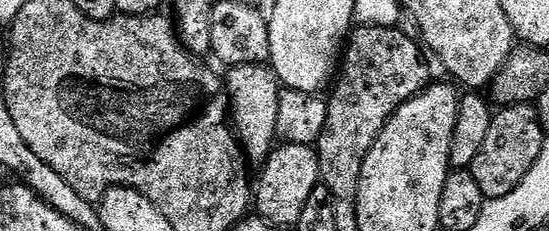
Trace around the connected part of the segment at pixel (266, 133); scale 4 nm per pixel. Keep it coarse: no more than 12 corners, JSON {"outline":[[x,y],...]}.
{"outline":[[270,63],[225,72],[229,116],[246,159],[277,144],[283,93]]}

